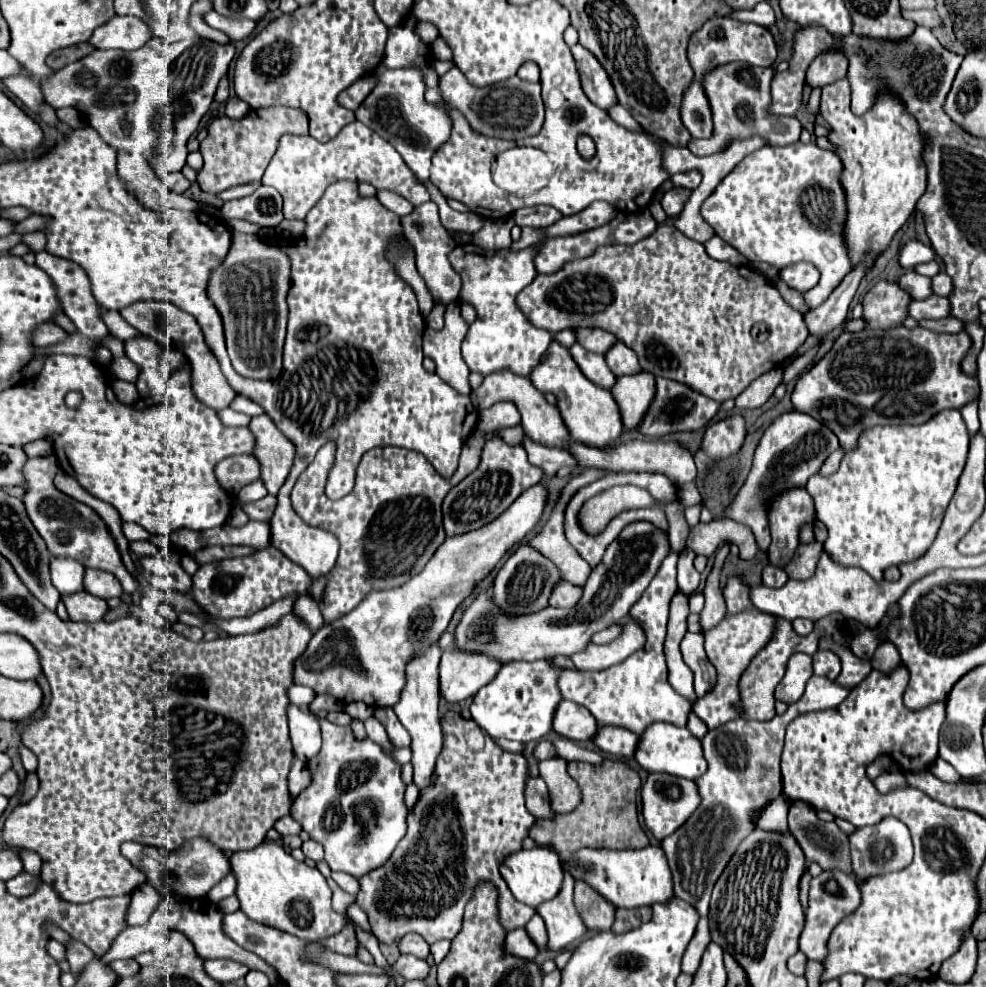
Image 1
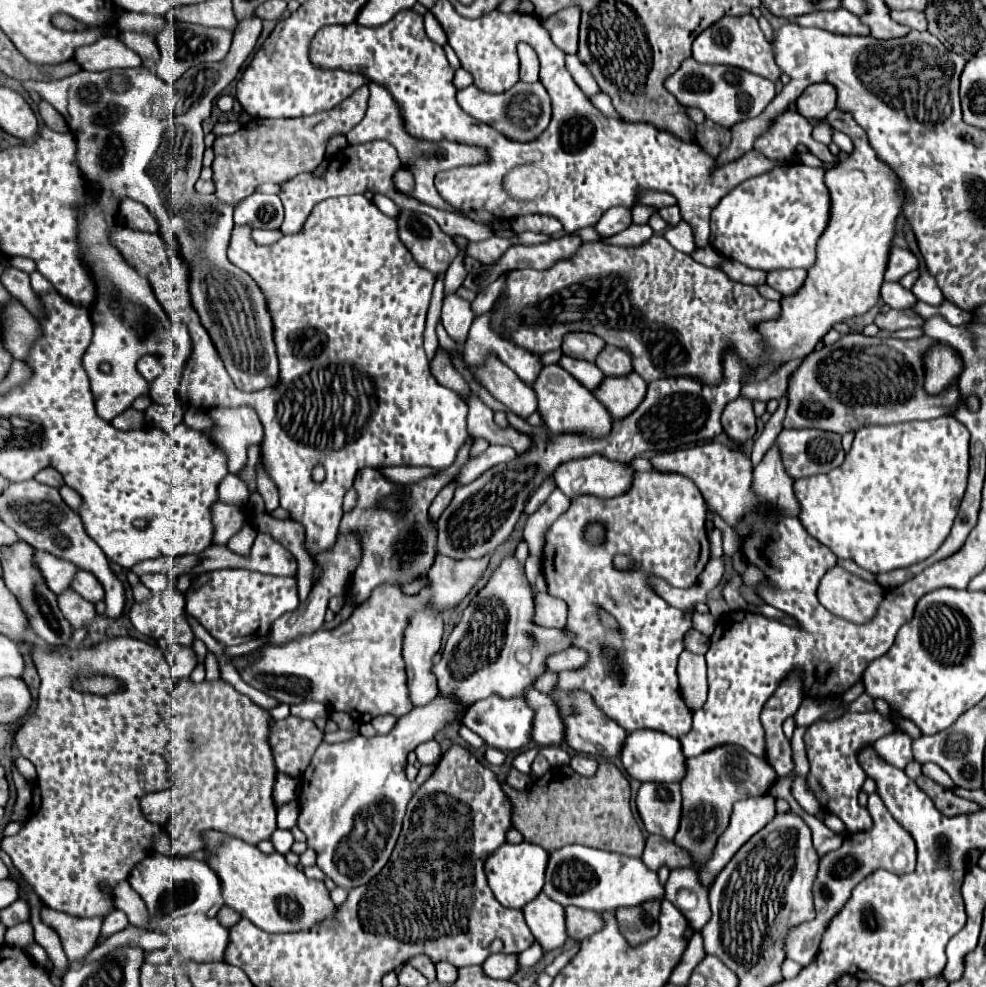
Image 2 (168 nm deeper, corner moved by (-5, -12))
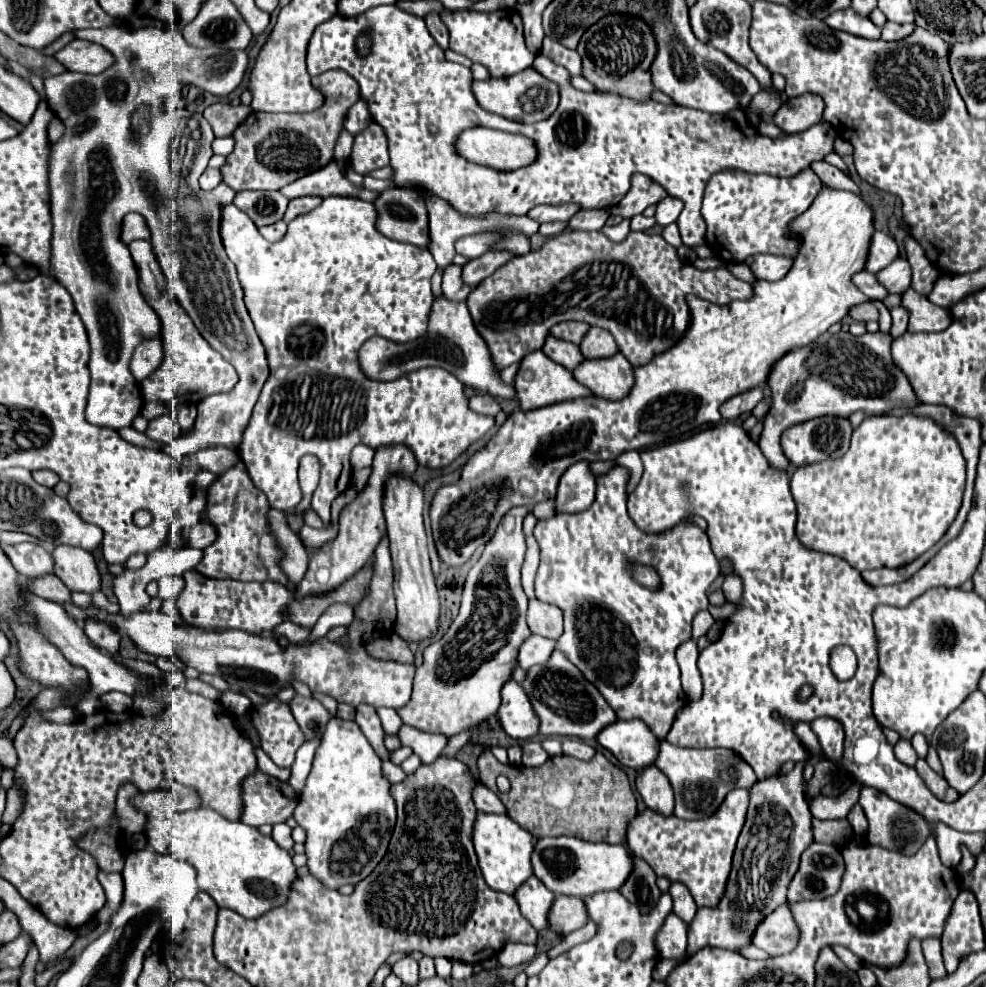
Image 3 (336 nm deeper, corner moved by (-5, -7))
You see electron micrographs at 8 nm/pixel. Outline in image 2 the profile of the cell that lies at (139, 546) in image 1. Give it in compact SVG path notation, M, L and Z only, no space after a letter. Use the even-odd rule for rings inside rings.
M144 574L144 576L140 576L140 582L146 588L150 588L152 592L164 592L170 586L170 582L168 582L168 578L164 574L150 574L150 576Z

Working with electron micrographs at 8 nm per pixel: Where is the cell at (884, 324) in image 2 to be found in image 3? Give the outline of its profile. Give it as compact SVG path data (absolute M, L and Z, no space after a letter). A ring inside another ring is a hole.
M864 303L864 305L858 305L856 309L852 309L850 317L856 321L862 321L862 323L868 323L868 321L878 321L880 313L872 303Z

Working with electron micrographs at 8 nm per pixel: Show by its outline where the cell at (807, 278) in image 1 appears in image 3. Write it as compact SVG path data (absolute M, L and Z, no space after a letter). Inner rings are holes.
M754 255L746 261L752 269L752 273L758 279L764 281L780 281L788 269L792 269L792 261L788 257L776 257L776 255Z

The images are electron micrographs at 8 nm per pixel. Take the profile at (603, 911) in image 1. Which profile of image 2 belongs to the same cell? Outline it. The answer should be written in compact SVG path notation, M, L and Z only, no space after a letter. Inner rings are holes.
M566 906L566 934L572 940L584 940L586 936L596 934L600 930L602 918L598 912L576 908L576 906Z

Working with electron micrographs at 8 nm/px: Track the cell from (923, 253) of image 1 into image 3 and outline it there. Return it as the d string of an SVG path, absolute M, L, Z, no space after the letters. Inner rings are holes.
M876 231L874 237L872 237L866 271L868 273L878 273L886 265L890 265L894 261L894 257L898 257L898 255L900 255L900 251L898 251L896 241L890 235Z

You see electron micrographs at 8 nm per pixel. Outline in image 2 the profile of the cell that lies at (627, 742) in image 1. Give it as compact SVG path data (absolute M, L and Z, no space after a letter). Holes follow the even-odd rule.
M554 686L550 696L554 698L564 724L564 744L568 744L576 752L604 756L604 758L620 754L620 746L628 732L618 722L608 718L586 692L562 692L558 690L558 686Z

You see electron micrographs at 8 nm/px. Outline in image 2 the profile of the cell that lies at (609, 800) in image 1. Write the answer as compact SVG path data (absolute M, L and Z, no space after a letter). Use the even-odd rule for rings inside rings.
M600 762L596 774L590 778L578 776L570 766L556 766L550 768L542 778L534 780L528 790L516 790L502 782L502 792L512 804L512 826L524 836L524 840L542 846L546 852L566 844L582 844L638 858L644 850L644 836L630 810L630 784L612 762Z

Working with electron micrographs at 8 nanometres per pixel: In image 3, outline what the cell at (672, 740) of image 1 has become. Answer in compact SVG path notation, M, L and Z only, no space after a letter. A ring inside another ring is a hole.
M616 721L600 731L596 737L622 765L636 771L654 765L656 753L660 753L660 739L644 725L644 721Z

